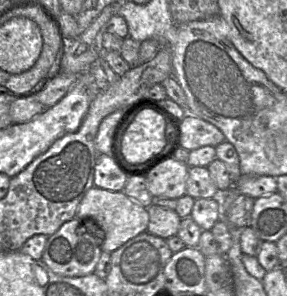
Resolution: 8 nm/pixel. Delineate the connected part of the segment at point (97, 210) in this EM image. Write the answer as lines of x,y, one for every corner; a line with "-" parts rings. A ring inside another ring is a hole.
93,186
90,188
79,203
76,218
92,219
85,221
84,227
96,236
98,245
102,251
112,253
130,239
146,232
149,223
147,208
129,198
123,191
109,191
-
96,227
100,234
97,233

